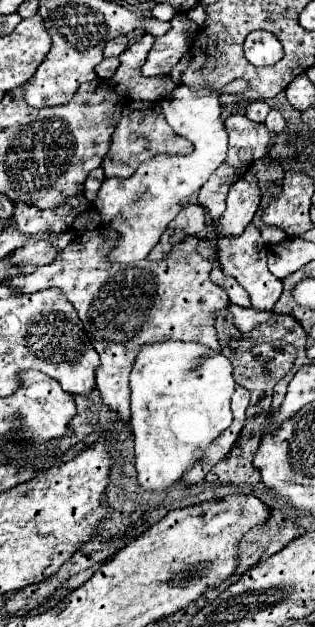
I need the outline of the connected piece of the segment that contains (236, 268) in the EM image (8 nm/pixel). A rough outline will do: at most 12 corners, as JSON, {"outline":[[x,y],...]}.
{"outline":[[250,224],[222,240],[222,272],[250,294],[252,308],[272,310],[282,280],[266,268],[266,244]]}

